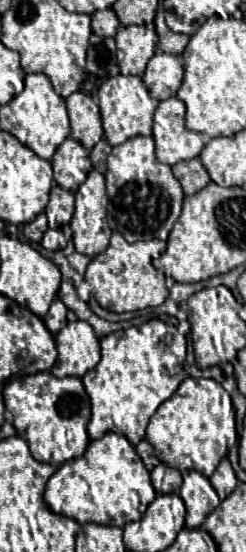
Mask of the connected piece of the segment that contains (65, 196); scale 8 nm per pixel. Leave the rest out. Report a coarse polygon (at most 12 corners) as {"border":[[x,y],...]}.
{"border":[[54,185],[46,207],[50,229],[70,223],[74,193]]}

